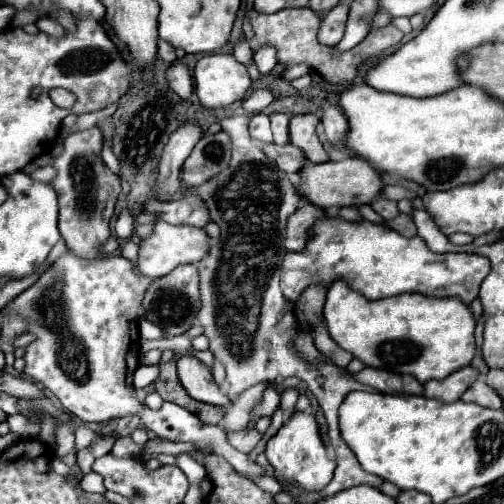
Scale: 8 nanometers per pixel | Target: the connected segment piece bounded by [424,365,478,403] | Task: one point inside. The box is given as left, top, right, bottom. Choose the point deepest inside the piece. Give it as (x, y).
(448, 390)

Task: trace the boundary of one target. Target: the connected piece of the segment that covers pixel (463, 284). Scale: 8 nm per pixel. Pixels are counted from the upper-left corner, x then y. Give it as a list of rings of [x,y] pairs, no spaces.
[[[340,217],[322,219],[312,227],[312,239],[308,241],[308,247],[300,253],[288,253],[282,261],[282,293],[286,299],[296,301],[300,293],[312,285],[312,283],[326,283],[330,285],[336,279],[344,279],[350,287],[358,289],[366,299],[382,299],[382,297],[394,297],[402,293],[422,293],[430,297],[458,297],[462,303],[470,305],[478,297],[480,283],[490,273],[490,261],[480,255],[470,253],[434,253],[426,247],[426,243],[414,235],[414,237],[402,237],[398,231],[376,225],[370,221],[344,221]]]

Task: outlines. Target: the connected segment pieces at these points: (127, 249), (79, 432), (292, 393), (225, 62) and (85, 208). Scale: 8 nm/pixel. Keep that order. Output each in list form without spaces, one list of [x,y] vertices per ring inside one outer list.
[[[128,239],[128,241],[124,241],[122,243],[122,247],[120,247],[120,251],[122,251],[122,255],[126,257],[126,259],[132,259],[134,270],[136,271],[136,274],[141,274],[137,265],[136,265],[136,255],[138,255],[138,243],[134,241],[134,239]]]
[[[78,425],[78,429],[76,429],[76,447],[78,449],[88,447],[94,437],[96,437],[96,431],[92,431],[92,429],[84,427],[84,425]]]
[[[286,389],[286,391],[280,395],[280,409],[282,409],[282,411],[292,409],[294,403],[296,403],[296,399],[298,399],[298,391],[296,391],[296,389]]]
[[[216,53],[204,55],[194,71],[194,91],[200,103],[208,109],[228,107],[242,101],[250,89],[250,77],[246,67],[234,59],[234,55]]]
[[[92,127],[66,137],[64,151],[52,161],[56,179],[50,185],[58,195],[58,225],[62,239],[66,241],[70,251],[76,251],[76,255],[88,255],[88,259],[102,255],[100,245],[110,237],[108,223],[120,195],[120,177],[104,165],[100,151],[102,133],[98,127]]]

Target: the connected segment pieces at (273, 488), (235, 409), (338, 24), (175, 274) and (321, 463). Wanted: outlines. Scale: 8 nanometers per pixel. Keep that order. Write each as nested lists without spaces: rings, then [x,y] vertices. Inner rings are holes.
[[[260,475],[260,477],[256,477],[256,479],[252,479],[262,491],[266,491],[266,493],[272,493],[272,495],[276,495],[276,493],[280,493],[280,491],[284,491],[284,485],[280,485],[274,477],[268,477],[268,475]]]
[[[260,383],[260,385],[254,385],[250,389],[246,389],[232,405],[226,407],[226,415],[222,417],[220,421],[220,427],[224,431],[240,431],[248,425],[250,421],[250,409],[254,407],[254,403],[260,399],[262,391],[268,387],[268,383]]]
[[[338,3],[328,15],[324,15],[324,21],[320,25],[320,33],[318,39],[324,45],[338,45],[342,35],[344,35],[344,27],[346,27],[346,19],[348,19],[348,5],[346,3]]]
[[[180,265],[176,267],[172,273],[168,273],[162,279],[154,279],[150,291],[144,297],[144,311],[146,311],[146,319],[156,323],[158,327],[162,327],[166,331],[168,337],[176,337],[176,335],[184,335],[200,309],[200,277],[198,277],[198,269],[196,265]]]
[[[294,413],[288,423],[282,425],[282,429],[268,441],[266,447],[268,463],[274,467],[274,477],[280,483],[298,485],[304,491],[320,491],[324,489],[334,475],[336,463],[328,459],[326,447],[320,439],[316,419],[310,413]]]

